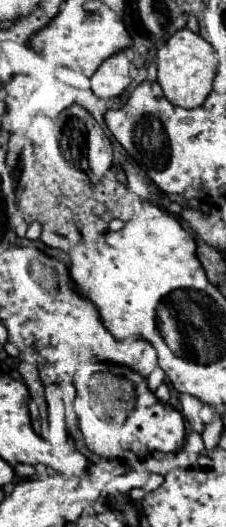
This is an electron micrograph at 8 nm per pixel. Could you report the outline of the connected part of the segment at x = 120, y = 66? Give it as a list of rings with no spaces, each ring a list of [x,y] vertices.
[[[123,50],[113,52],[113,56],[107,56],[91,76],[91,90],[101,98],[117,96],[131,82],[129,70],[131,60],[127,54]]]

